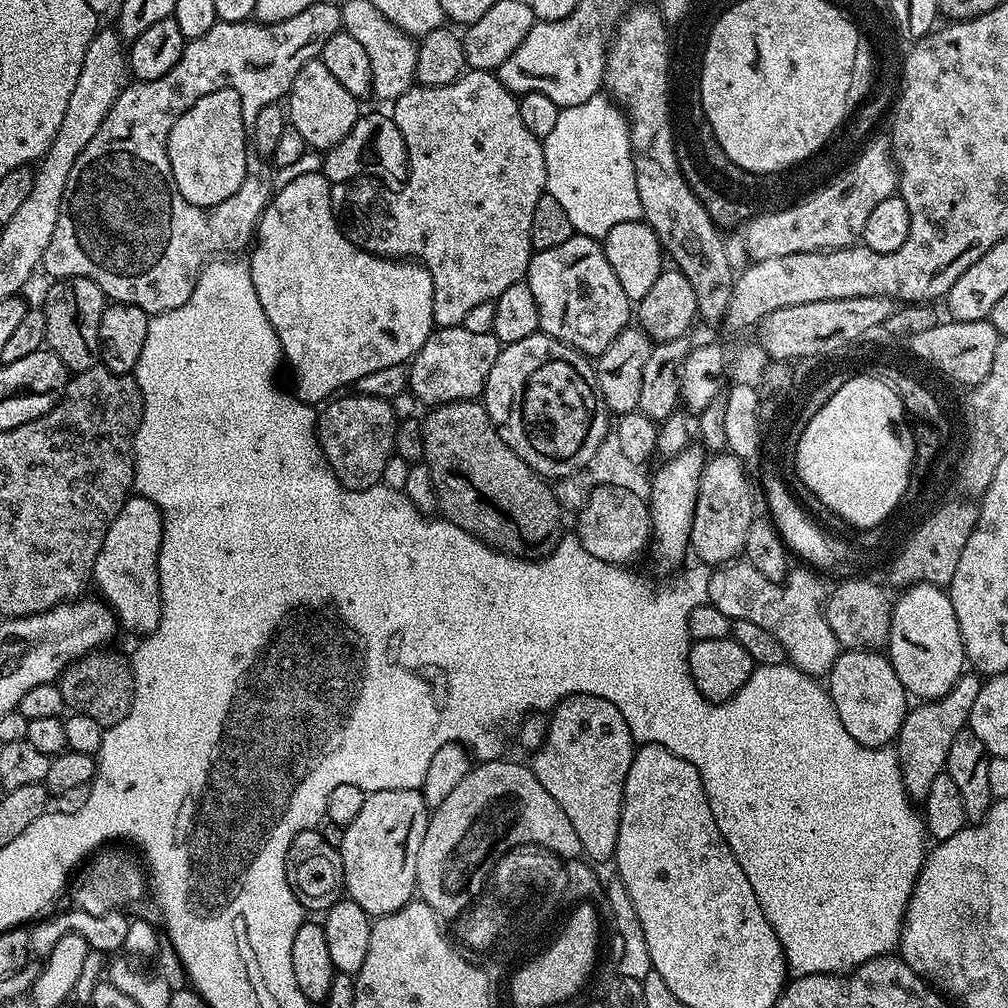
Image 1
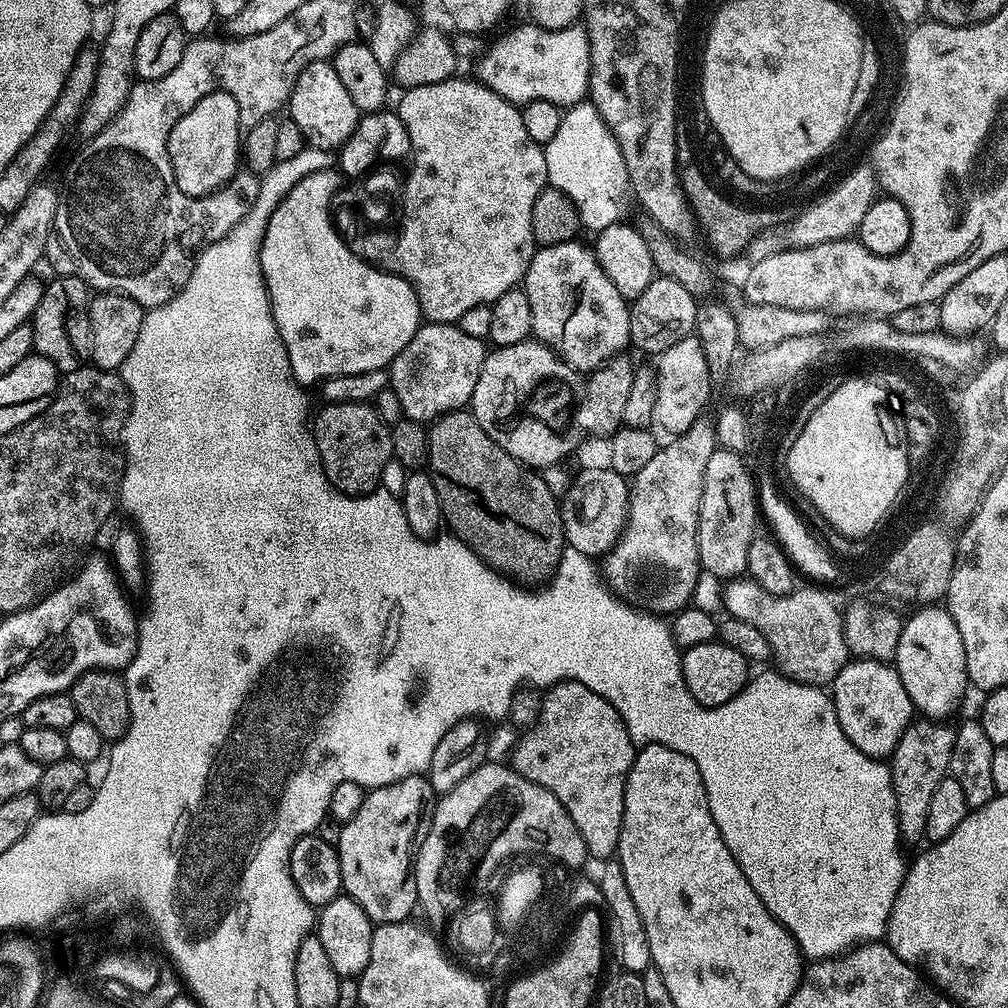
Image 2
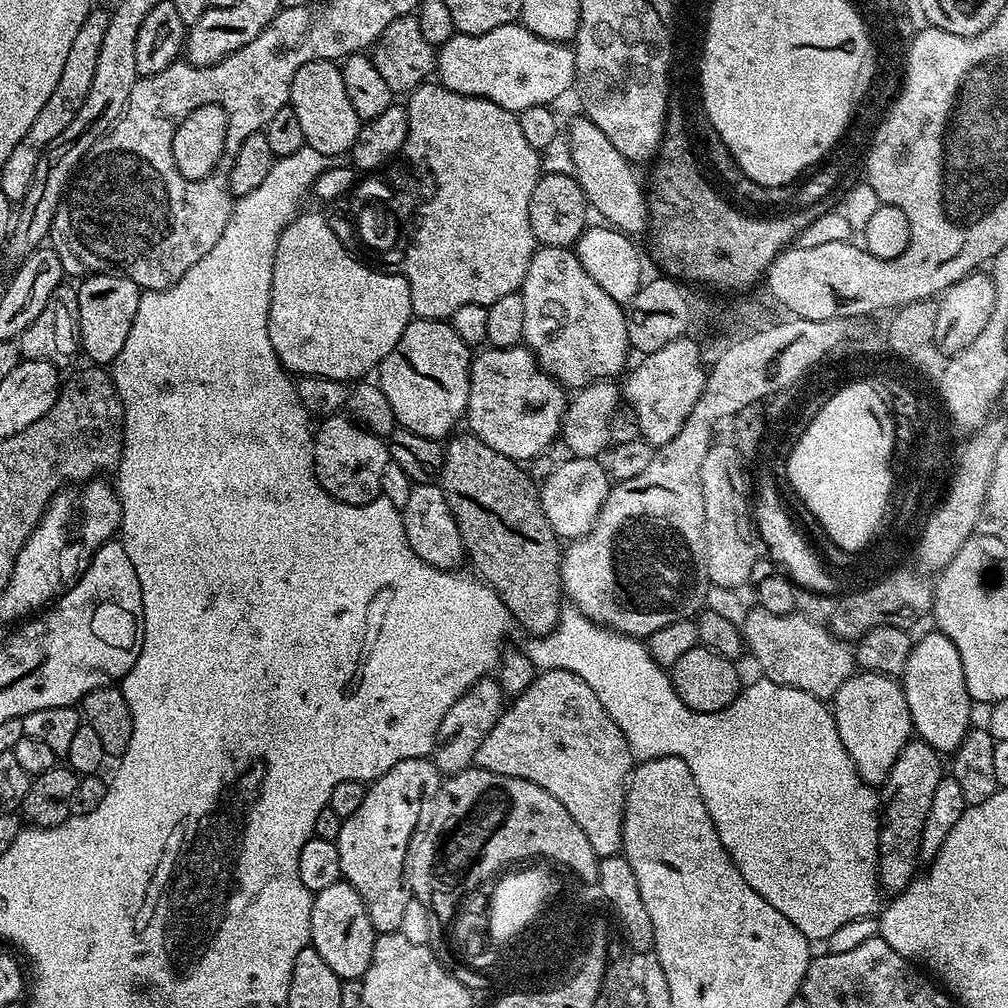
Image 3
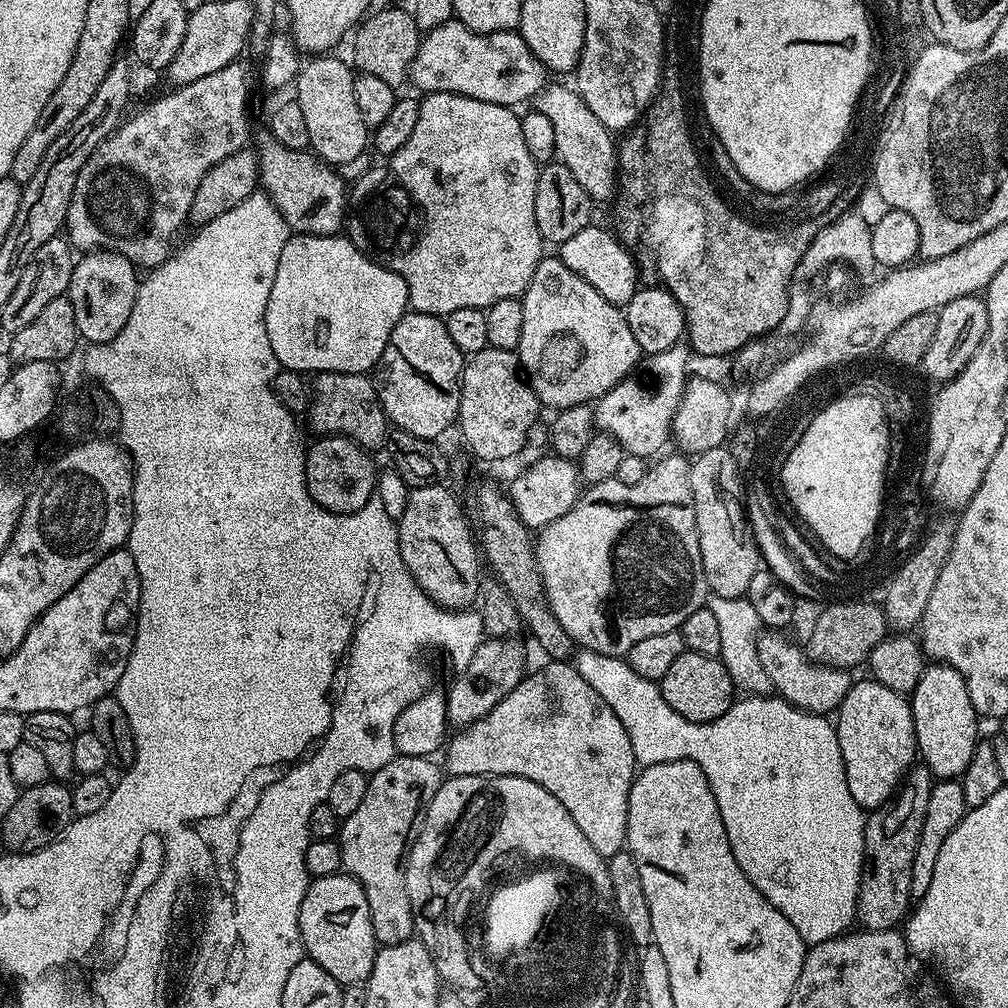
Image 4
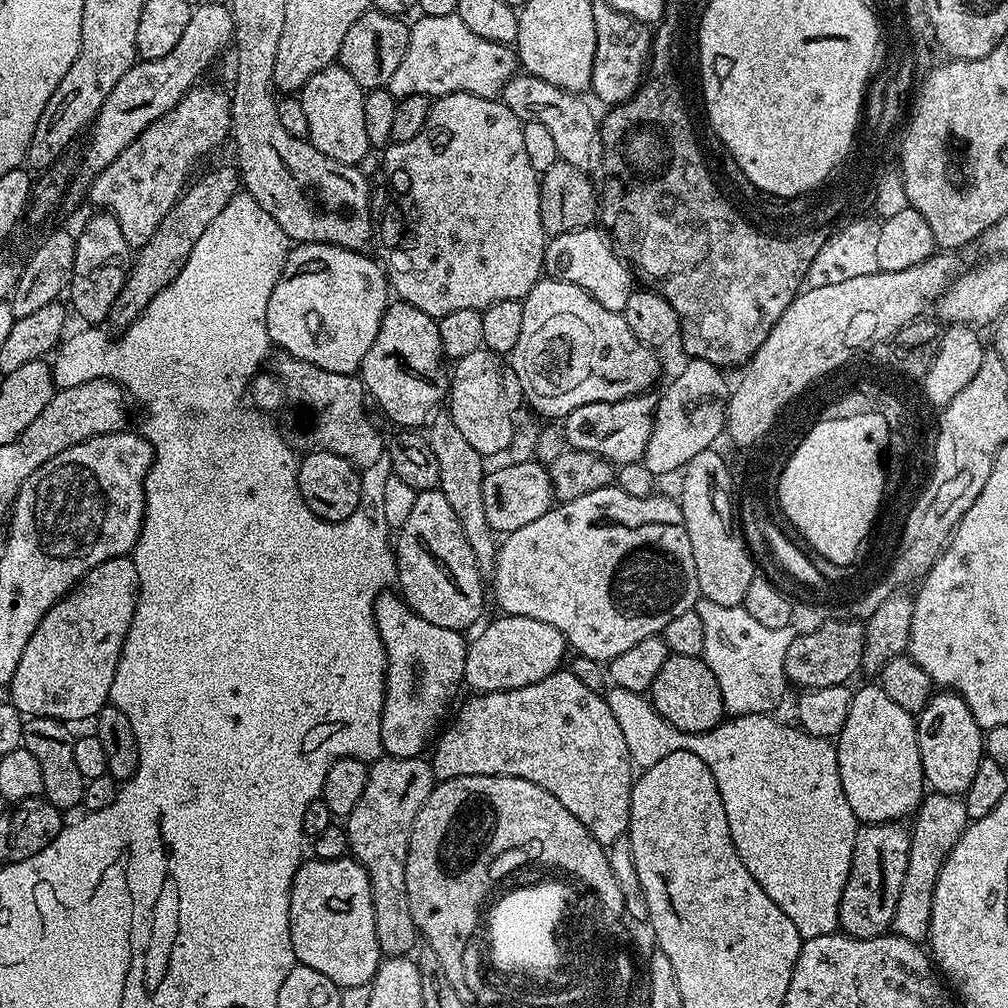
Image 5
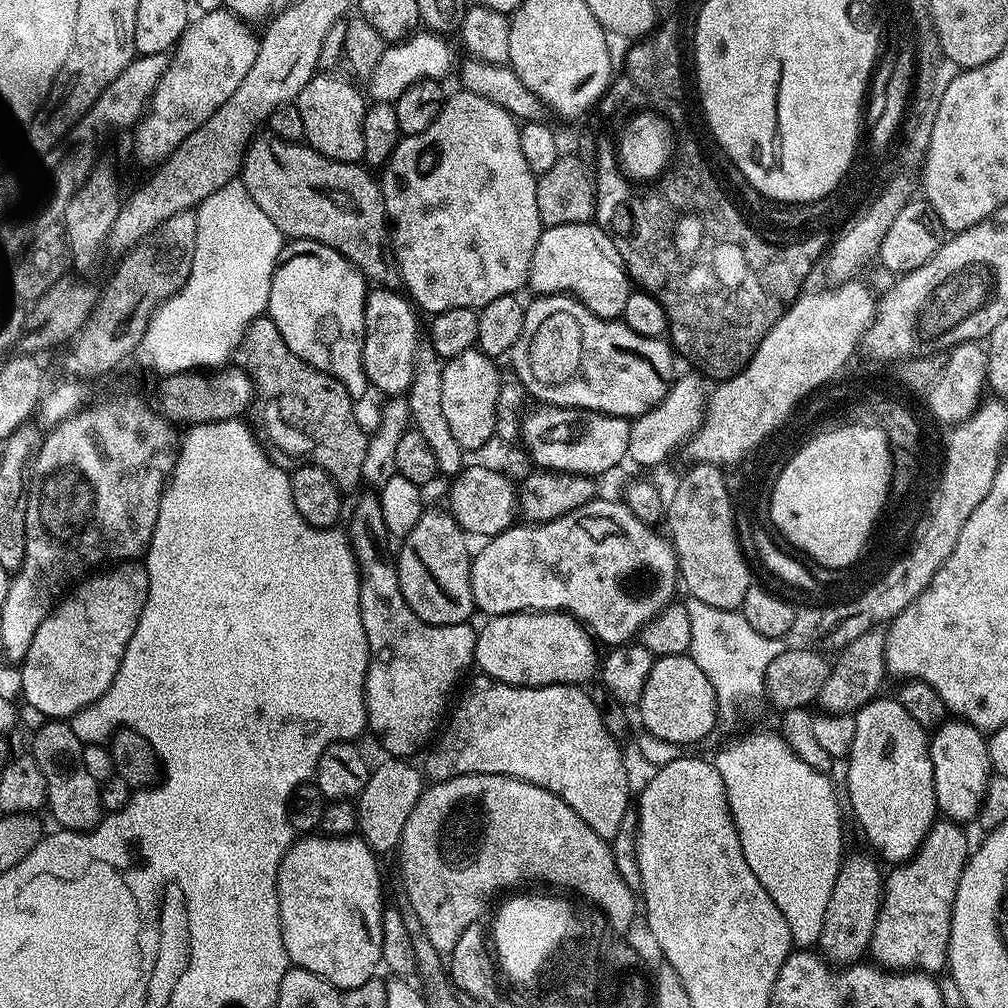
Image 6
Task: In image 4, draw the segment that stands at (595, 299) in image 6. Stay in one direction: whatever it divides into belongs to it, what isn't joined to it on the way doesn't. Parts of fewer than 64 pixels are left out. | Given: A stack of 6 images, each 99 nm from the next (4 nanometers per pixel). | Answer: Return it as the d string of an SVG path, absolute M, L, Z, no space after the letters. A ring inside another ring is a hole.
M589 226L578 230L574 238L566 238L566 242L559 244L560 261L570 266L570 270L574 270L578 278L590 282L590 286L594 286L594 290L598 290L598 294L602 294L606 302L617 306L627 306L630 298L634 298L634 294L638 291L638 283L636 284L638 265L632 253L609 229L608 233L606 229L596 227Z

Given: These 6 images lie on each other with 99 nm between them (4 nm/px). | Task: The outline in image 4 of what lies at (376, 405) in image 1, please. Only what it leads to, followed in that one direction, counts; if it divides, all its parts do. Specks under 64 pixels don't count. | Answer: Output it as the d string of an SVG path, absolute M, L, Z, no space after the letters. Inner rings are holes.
M320 436L307 445L304 473L310 498L334 516L355 516L373 503L378 467L369 453L345 436Z

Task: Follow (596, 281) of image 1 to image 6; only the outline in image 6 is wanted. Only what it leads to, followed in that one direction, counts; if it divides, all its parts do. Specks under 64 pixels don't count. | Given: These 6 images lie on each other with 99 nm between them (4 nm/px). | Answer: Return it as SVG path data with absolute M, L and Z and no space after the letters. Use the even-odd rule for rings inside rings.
M537 295L535 299L532 305L529 303L525 307L522 334L518 334L518 342L510 353L511 371L521 380L532 400L534 398L544 406L588 408L606 416L635 418L657 407L666 398L677 375L677 357L667 339L634 334L634 330L627 328L619 319L604 320L594 315L574 296Z

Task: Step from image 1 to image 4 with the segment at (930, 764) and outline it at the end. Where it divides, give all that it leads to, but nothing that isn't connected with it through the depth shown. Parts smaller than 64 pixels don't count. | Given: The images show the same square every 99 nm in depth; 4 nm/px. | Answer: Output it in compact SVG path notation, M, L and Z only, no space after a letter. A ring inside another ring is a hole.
M913 766L890 799L867 813L864 822L864 873L860 875L856 903L856 920L861 929L869 932L895 929L909 915L914 854L922 834L926 802L930 802L933 783L931 770Z

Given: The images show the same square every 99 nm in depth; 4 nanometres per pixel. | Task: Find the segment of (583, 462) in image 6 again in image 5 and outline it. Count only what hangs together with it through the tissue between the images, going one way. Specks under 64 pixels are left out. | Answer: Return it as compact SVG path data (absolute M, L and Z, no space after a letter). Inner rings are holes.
M641 394L631 396L629 400L590 402L586 406L578 406L566 418L571 443L573 440L576 443L573 445L582 445L583 451L593 452L595 456L609 460L614 466L635 464L643 457L650 438L657 401L655 395L652 397L652 394ZM583 440L584 444L580 444Z

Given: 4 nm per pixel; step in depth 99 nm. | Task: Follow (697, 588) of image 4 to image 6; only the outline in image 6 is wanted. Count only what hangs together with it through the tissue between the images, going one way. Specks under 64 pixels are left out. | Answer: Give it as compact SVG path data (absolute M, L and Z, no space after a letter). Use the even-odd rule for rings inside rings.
M597 498L578 506L578 510L574 510L570 514L566 514L562 518L554 518L546 521L545 524L529 523L528 528L519 528L513 526L500 532L498 535L491 537L487 541L488 544L480 553L473 555L470 560L472 573L470 574L470 586L472 587L472 603L477 609L480 608L485 612L485 617L509 616L511 612L567 612L569 616L576 617L581 624L587 626L593 637L601 645L615 646L618 644L627 644L639 633L644 624L653 619L667 604L673 603L672 596L678 592L678 569L676 567L676 552L672 549L671 543L663 535L660 536L655 531L653 525L643 524L638 518L634 518L634 514L630 514L628 505L616 500L603 500Z

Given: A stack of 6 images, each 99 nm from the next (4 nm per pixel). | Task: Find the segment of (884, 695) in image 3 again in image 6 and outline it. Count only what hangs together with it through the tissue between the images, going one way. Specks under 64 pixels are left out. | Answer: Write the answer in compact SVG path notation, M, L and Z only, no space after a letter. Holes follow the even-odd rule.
M895 698L884 699L872 700L855 713L854 742L846 757L848 800L852 803L852 812L865 838L876 847L875 855L881 861L889 860L889 865L899 866L912 859L912 855L920 849L921 842L938 819L938 809L934 794L934 770L928 753L929 733L918 726L910 714L906 714Z

